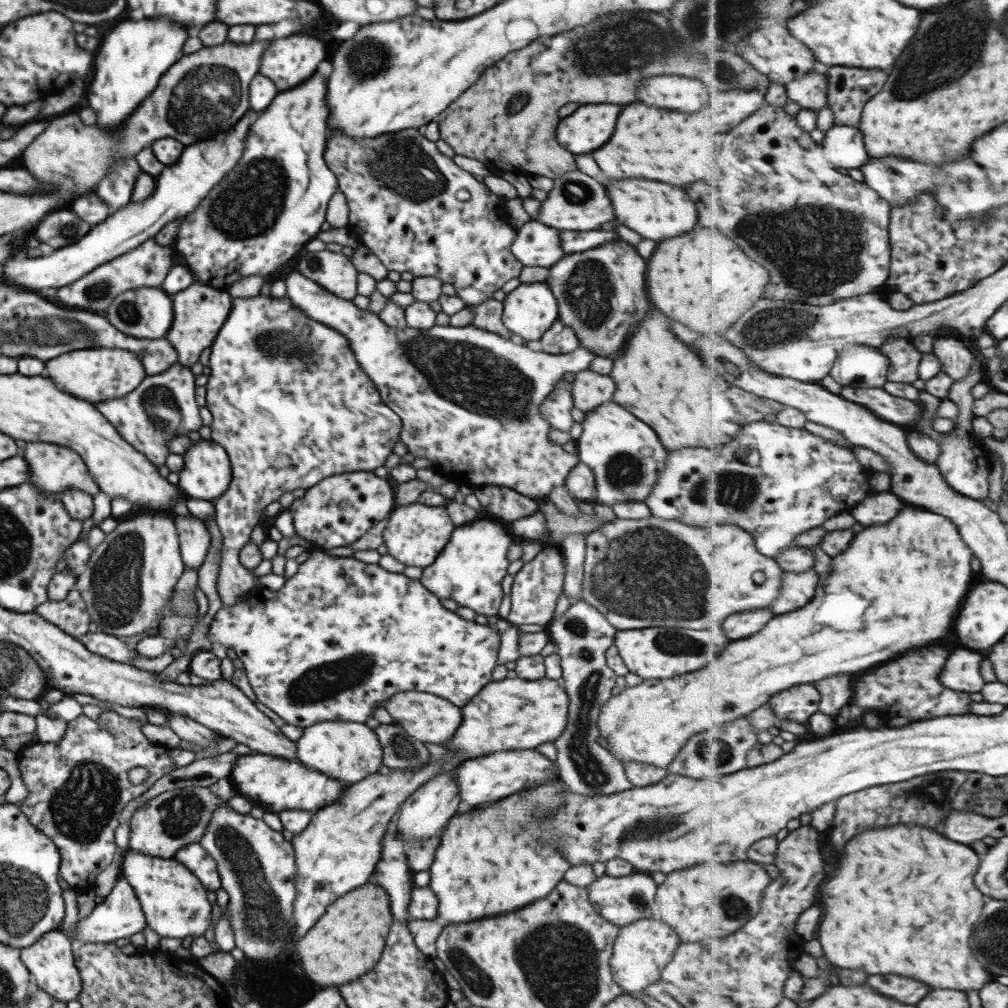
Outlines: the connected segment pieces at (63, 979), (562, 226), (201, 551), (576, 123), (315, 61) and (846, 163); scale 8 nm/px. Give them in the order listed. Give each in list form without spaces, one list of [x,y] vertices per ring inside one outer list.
[[[62,930],[43,934],[31,947],[21,949],[20,958],[33,978],[33,986],[42,988],[54,999],[69,1003],[76,1000],[82,991],[80,971],[76,968],[72,940]]]
[[[568,172],[558,177],[552,192],[548,194],[546,202],[541,202],[540,222],[558,230],[598,230],[604,222],[614,220],[614,210],[612,202],[606,194],[606,188],[596,182],[594,178],[582,174],[582,172]]]
[[[192,514],[175,515],[176,532],[180,538],[180,554],[185,568],[198,570],[208,554],[212,537],[207,524]]]
[[[588,104],[580,106],[574,114],[558,126],[558,144],[564,144],[572,154],[586,154],[598,150],[610,140],[616,128],[620,106],[616,104]]]
[[[308,36],[278,38],[264,50],[260,73],[276,84],[279,93],[306,82],[322,60],[326,60],[326,48],[320,40]]]
[[[836,125],[822,142],[828,159],[838,168],[862,169],[870,162],[864,131],[852,125]]]

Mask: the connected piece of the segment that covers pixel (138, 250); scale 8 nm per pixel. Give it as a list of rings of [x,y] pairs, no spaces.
[[[155,238],[136,246],[134,250],[117,256],[114,260],[109,260],[100,264],[98,268],[92,269],[92,272],[84,275],[82,278],[74,281],[72,284],[60,287],[58,289],[58,302],[70,308],[78,310],[94,310],[102,312],[106,310],[116,296],[130,289],[137,289],[140,286],[152,286],[160,288],[164,276],[168,270],[174,267],[174,254],[176,250],[173,246],[162,246],[156,242]]]

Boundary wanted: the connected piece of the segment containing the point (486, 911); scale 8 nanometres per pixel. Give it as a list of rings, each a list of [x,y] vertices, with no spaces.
[[[557,777],[538,789],[520,792],[520,796],[510,795],[507,797],[508,800],[502,802],[498,800],[496,804],[486,808],[482,805],[472,812],[456,814],[448,821],[440,844],[436,848],[434,862],[428,869],[431,876],[429,887],[439,900],[437,918],[440,918],[443,927],[467,924],[488,916],[508,914],[518,908],[524,908],[526,904],[543,899],[554,890],[572,864],[550,844],[550,840],[540,838],[542,835],[540,829],[542,829],[542,821],[549,820],[552,811],[558,811],[558,807],[566,803],[564,791],[566,788],[563,782]]]

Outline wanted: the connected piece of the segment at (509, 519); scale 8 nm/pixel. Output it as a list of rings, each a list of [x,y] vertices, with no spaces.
[[[486,482],[478,485],[473,493],[490,518],[508,525],[540,511],[537,501],[504,486]]]

